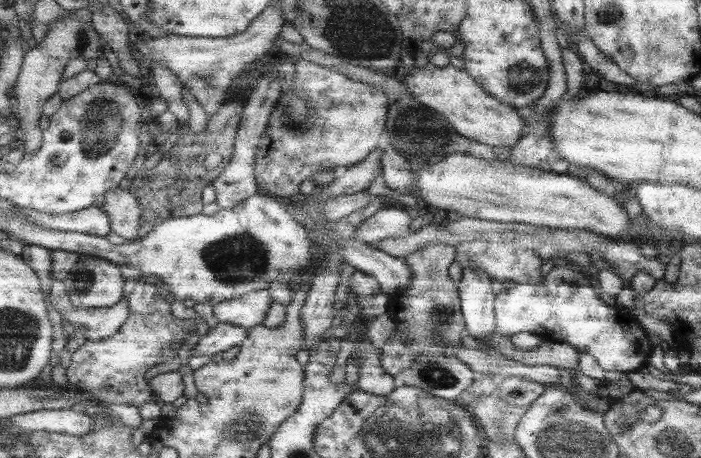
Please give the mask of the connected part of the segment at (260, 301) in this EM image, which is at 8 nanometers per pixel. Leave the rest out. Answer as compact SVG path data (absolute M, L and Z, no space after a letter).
M270 289L255 290L250 294L220 303L214 307L214 314L220 323L252 329L265 324L275 301Z

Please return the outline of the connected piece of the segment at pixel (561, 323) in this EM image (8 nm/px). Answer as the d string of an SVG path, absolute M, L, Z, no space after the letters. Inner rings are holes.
M561 263L561 267L550 270L550 294L548 286L533 284L516 284L514 288L502 289L495 296L495 332L504 336L512 336L519 332L529 332L544 340L571 344L581 353L586 353L608 372L634 372L640 367L646 367L646 362L654 346L650 344L649 335L640 327L629 309L622 306L606 304L592 285L591 273L582 269L572 270Z

